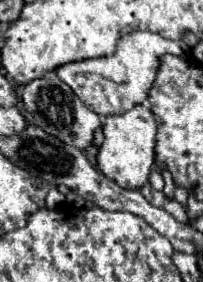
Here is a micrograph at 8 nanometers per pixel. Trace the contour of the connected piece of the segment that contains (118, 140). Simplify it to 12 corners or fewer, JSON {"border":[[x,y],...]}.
{"border":[[148,106],[112,114],[96,164],[122,188],[142,188],[157,124]]}

